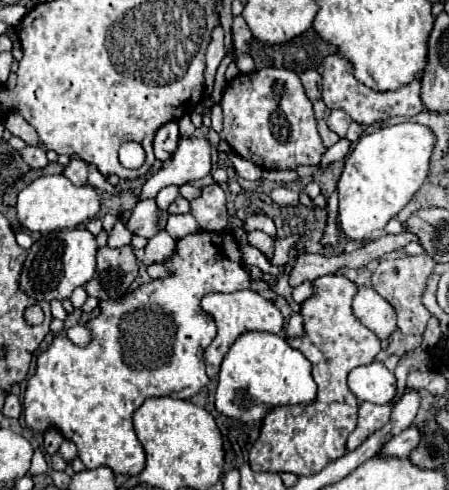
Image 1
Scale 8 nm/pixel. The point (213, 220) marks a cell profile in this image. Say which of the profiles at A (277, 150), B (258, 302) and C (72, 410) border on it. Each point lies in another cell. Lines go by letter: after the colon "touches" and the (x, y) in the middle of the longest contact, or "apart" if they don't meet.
A: apart
B: apart
C: touches (214, 231)

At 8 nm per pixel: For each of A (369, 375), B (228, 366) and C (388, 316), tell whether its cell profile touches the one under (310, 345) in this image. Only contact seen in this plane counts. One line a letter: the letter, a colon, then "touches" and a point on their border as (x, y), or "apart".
A: touches (348, 374)
B: touches (312, 377)
C: touches (358, 319)

